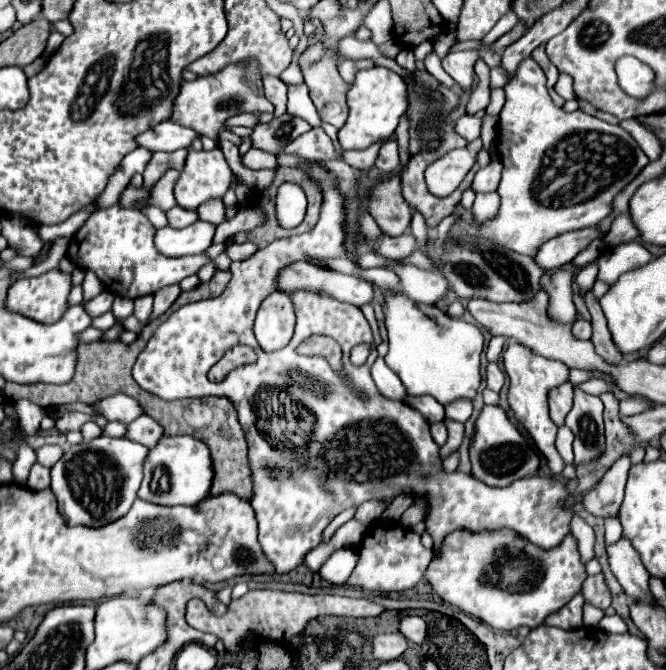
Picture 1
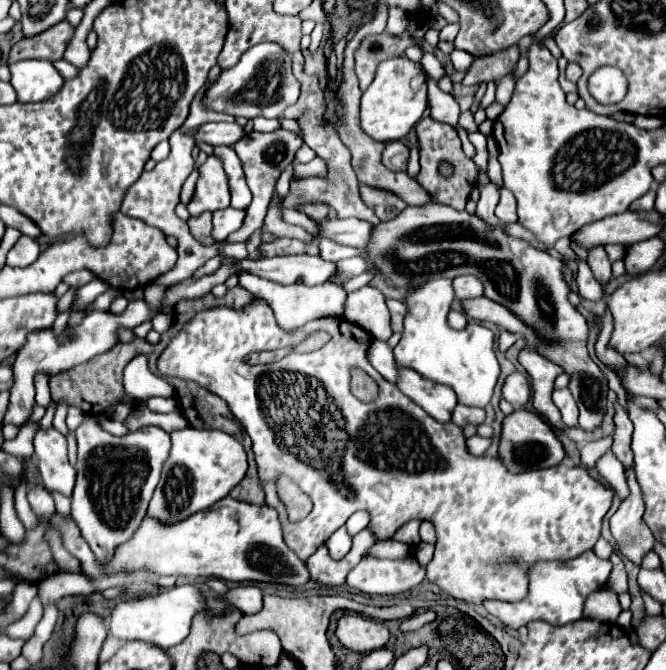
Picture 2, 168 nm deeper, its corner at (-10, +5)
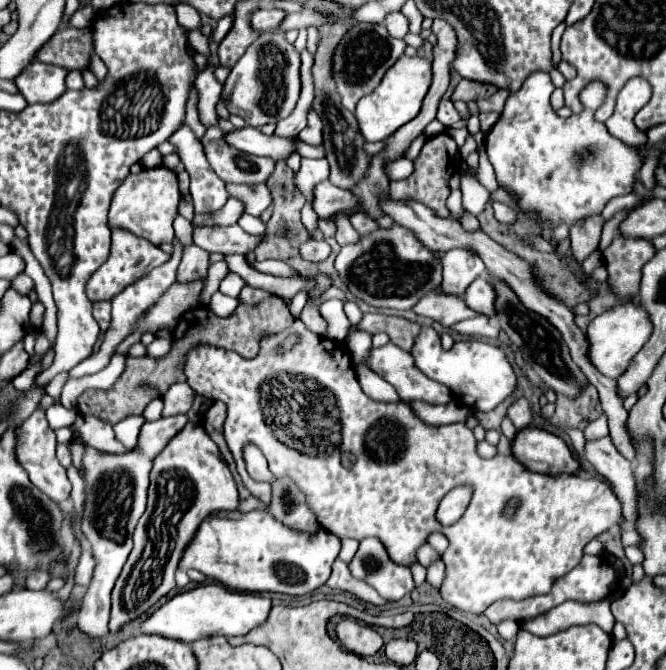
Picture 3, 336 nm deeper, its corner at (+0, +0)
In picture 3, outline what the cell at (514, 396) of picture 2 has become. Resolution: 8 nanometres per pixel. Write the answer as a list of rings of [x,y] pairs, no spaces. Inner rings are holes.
[[[520,396],[518,400],[514,400],[514,404],[508,408],[508,418],[514,422],[514,426],[526,428],[532,422],[532,414],[530,414],[530,404],[524,396]]]

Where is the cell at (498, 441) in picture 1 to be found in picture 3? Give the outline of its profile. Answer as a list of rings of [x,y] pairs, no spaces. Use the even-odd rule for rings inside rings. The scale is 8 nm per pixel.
[[[536,426],[518,430],[510,442],[510,452],[530,472],[554,476],[562,472],[574,474],[580,468],[562,438]]]

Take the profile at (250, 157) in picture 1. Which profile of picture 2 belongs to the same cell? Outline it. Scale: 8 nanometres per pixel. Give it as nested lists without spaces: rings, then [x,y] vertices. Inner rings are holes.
[[[266,41],[248,49],[232,69],[222,71],[218,81],[208,87],[208,107],[232,117],[254,119],[262,115],[266,119],[276,119],[286,107],[298,101],[298,95],[300,81],[292,75],[292,55],[278,43]]]

